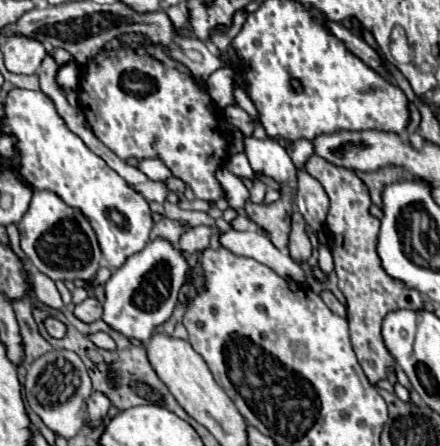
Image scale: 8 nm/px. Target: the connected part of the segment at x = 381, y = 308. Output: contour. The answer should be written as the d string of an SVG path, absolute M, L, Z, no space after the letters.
M316 154L310 156L306 164L306 172L324 186L330 198L330 212L328 212L326 224L332 234L330 250L336 262L338 288L344 292L348 300L348 322L350 322L352 346L364 374L368 376L372 384L376 384L378 380L386 378L386 372L392 370L394 366L394 358L388 354L388 350L384 350L384 340L380 338L380 326L384 316L398 308L420 310L422 300L416 290L406 288L400 280L394 280L392 276L384 272L380 256L376 252L380 220L370 214L370 204L372 204L370 194L366 184L356 176L356 172L348 168L332 166L330 162L324 162L324 158Z

